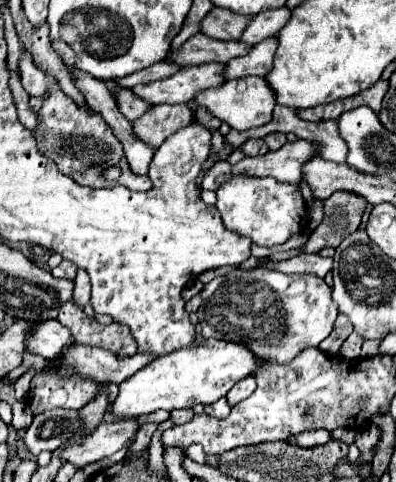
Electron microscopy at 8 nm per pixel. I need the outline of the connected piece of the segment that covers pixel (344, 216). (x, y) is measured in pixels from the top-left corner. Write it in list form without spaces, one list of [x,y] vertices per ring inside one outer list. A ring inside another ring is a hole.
[[[340,191],[324,199],[324,219],[306,241],[306,253],[318,253],[324,247],[338,247],[344,237],[354,233],[366,211],[368,201],[356,193]]]

